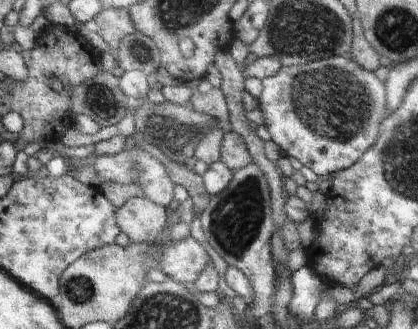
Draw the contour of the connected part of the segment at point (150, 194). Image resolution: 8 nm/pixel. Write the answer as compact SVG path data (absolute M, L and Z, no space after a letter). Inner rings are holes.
M138 146L133 148L125 147L118 154L98 155L95 166L101 182L118 182L122 185L136 184L142 187L146 197L151 199L156 205L166 208L175 205L175 198L172 192L175 184L166 174L166 168L162 162L154 158L149 153L149 149L142 149Z

